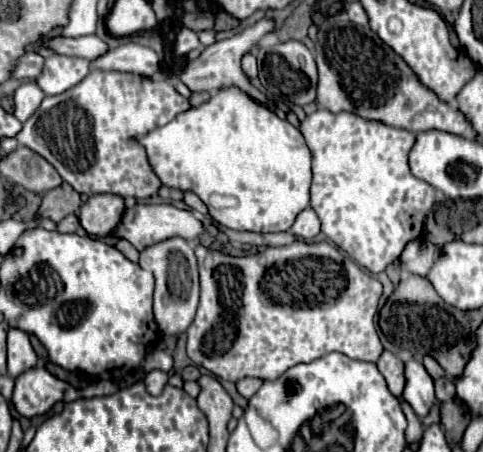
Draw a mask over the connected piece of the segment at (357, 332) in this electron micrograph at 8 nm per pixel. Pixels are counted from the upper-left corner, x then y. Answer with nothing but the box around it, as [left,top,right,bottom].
[187,241,383,381]

